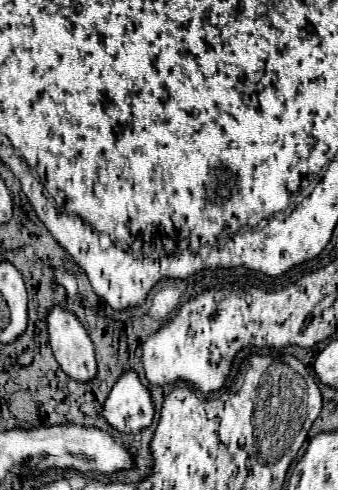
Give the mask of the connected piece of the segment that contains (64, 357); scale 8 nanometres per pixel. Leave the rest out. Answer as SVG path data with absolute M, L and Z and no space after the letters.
M53 306L47 312L47 332L53 356L67 376L79 382L97 376L93 342L73 312Z

